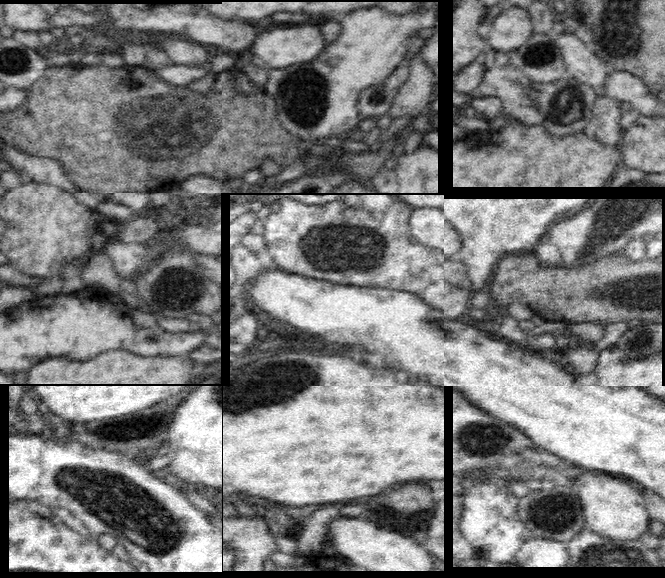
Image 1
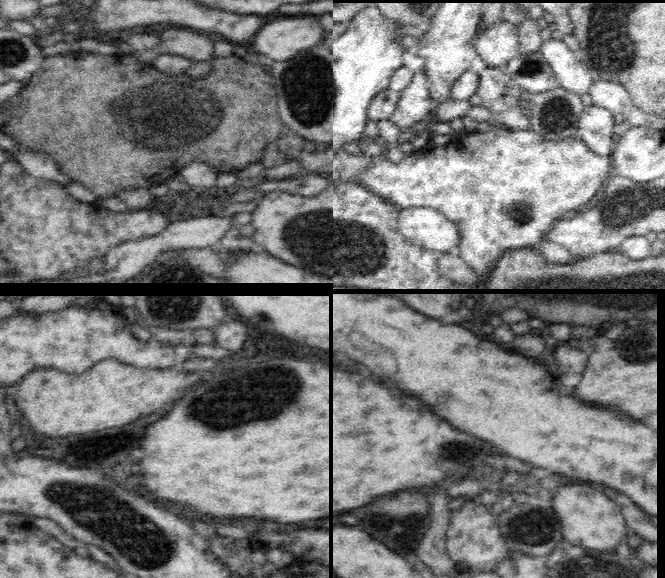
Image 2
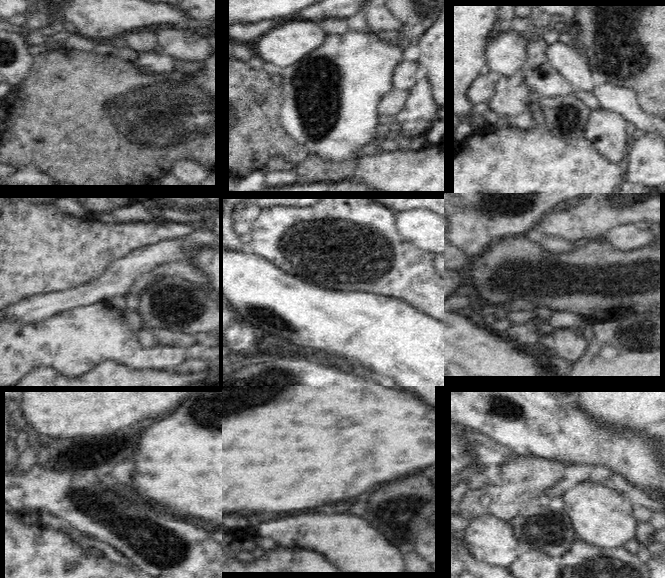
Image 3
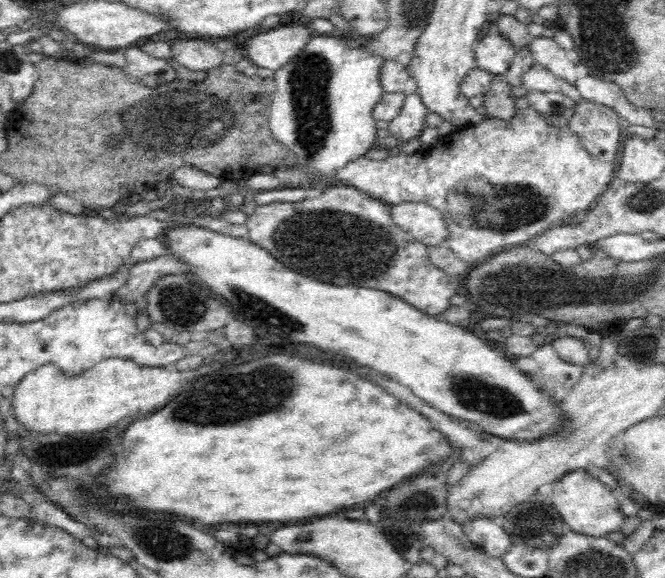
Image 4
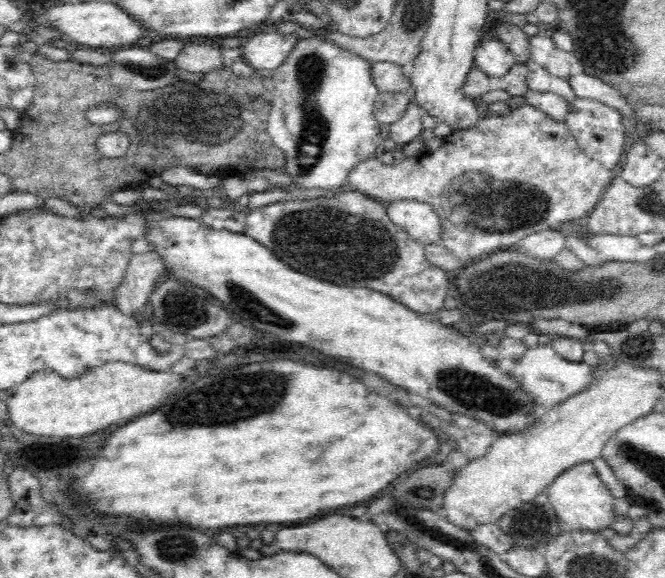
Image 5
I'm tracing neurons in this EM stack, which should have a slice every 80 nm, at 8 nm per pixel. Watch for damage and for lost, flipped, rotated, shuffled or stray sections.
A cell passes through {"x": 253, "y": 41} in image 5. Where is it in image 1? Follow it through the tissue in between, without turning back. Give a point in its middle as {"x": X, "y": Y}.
{"x": 281, "y": 48}

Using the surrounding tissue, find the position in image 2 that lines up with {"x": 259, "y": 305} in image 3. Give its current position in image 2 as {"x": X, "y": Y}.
{"x": 254, "y": 306}

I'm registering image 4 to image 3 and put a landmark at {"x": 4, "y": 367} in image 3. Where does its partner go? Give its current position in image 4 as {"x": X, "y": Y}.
{"x": 8, "y": 362}

